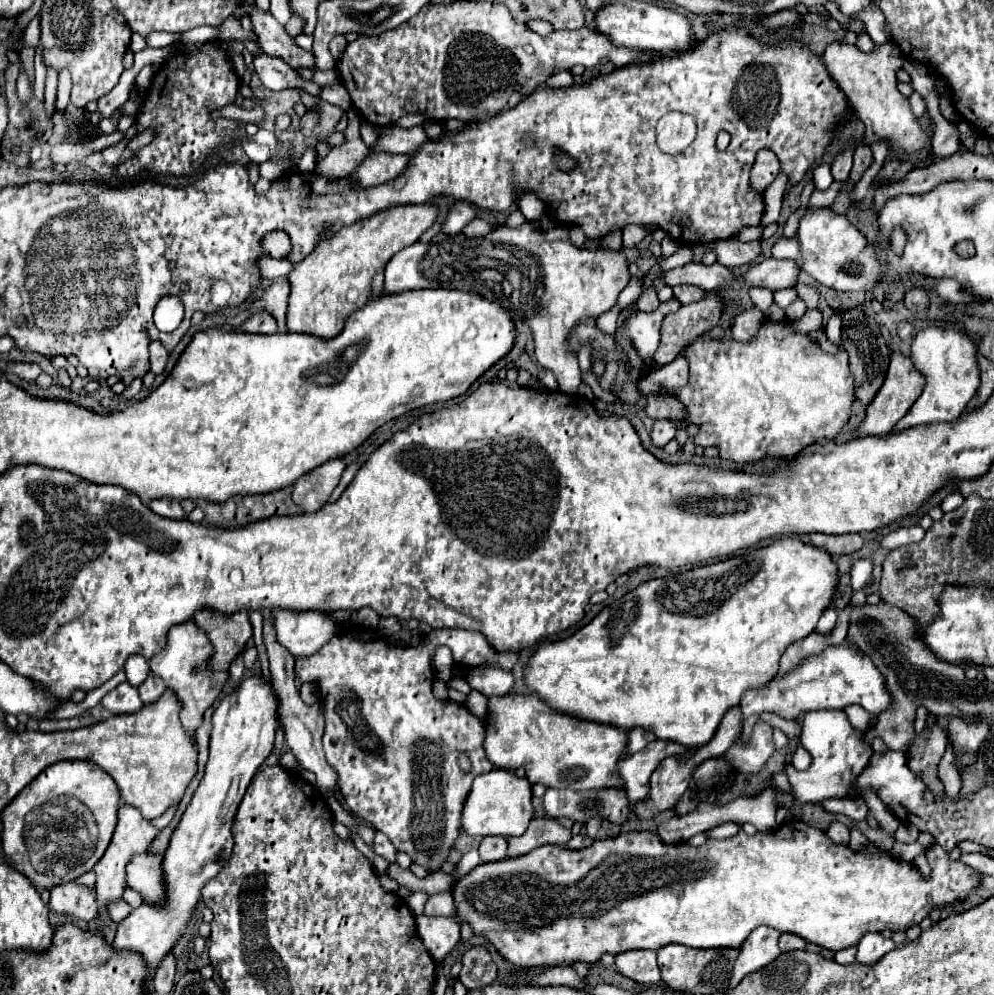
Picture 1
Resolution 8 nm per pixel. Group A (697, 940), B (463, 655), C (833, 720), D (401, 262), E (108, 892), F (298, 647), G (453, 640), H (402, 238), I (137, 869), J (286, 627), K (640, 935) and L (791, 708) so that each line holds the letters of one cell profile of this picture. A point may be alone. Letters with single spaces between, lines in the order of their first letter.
A K
B G
C
D
E
F J
H
I
L

